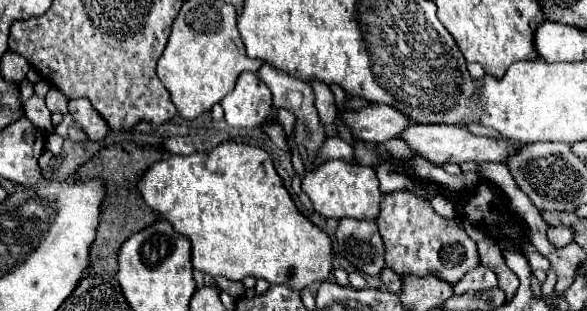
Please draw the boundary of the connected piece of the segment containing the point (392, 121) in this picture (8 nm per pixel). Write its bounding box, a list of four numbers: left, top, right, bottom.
[342,104,414,144]

